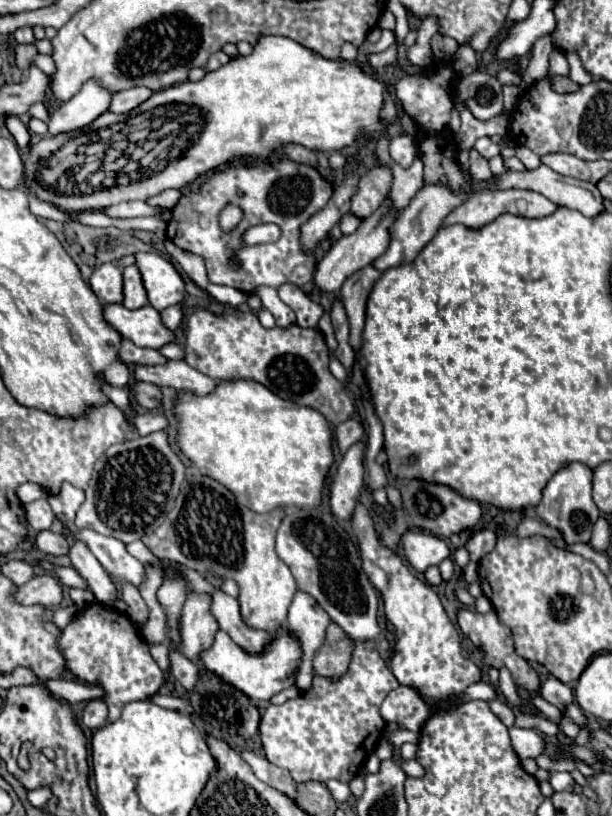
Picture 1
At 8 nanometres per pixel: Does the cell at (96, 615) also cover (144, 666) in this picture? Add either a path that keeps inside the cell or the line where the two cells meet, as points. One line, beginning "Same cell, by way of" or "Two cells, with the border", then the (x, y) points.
Same cell, by way of (134, 647)

